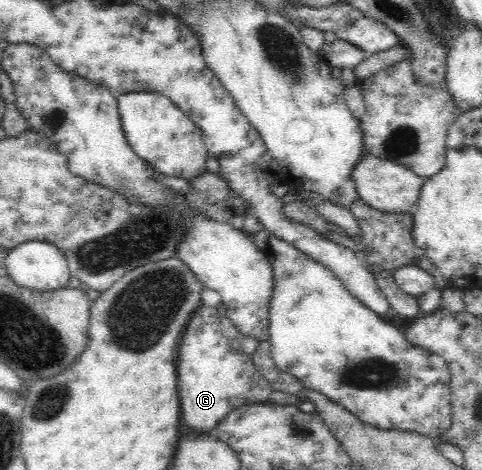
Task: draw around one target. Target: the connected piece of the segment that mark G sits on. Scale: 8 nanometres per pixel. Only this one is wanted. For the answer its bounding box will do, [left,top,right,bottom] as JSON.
[176,300,273,432]

